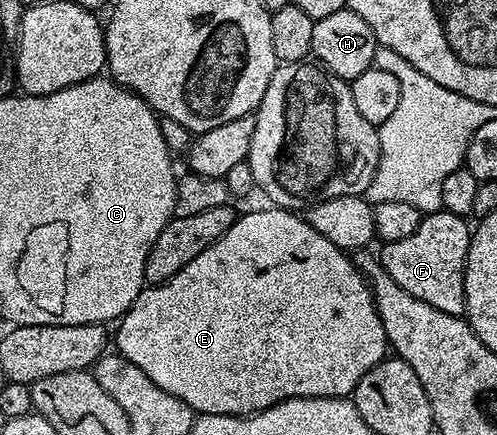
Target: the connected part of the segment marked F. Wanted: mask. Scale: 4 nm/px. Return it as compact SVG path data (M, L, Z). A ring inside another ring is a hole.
M445 211L427 213L416 227L416 231L412 231L412 235L408 235L408 239L388 241L381 246L381 263L388 271L388 275L392 275L394 282L400 287L404 287L404 291L408 291L408 295L420 299L420 303L428 303L428 307L436 307L436 311L444 311L453 317L462 317L466 312L464 271L472 232L472 225L469 225L468 222L466 217L455 213Z

